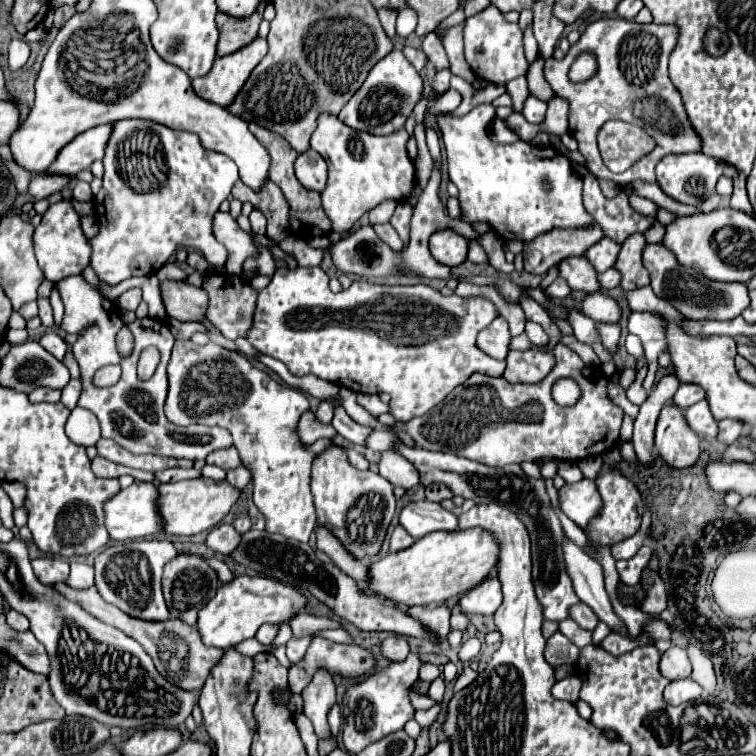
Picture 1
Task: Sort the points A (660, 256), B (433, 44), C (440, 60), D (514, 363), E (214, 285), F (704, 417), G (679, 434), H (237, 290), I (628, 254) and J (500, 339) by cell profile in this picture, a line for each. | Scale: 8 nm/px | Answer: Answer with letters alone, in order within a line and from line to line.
A
B C
D
E H
F
G
I
J

